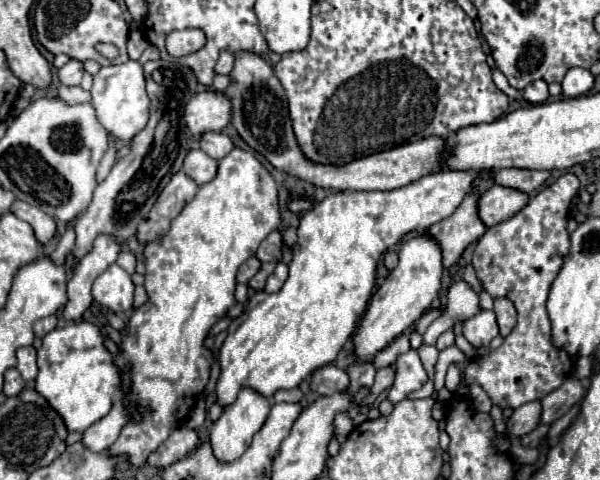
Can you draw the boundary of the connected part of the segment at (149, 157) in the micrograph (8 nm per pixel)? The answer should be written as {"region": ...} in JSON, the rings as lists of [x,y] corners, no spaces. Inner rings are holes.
{"region":[[[148,61],[142,65],[146,77],[146,91],[150,99],[150,119],[148,125],[130,141],[130,153],[114,163],[108,177],[98,183],[94,199],[88,209],[74,221],[76,229],[76,247],[72,251],[74,259],[84,257],[96,235],[110,233],[120,243],[136,235],[140,219],[152,209],[158,199],[158,193],[166,187],[176,171],[182,169],[182,161],[188,153],[186,143],[186,123],[184,107],[192,93],[198,89],[198,79],[190,67],[184,67],[174,61]]]}

